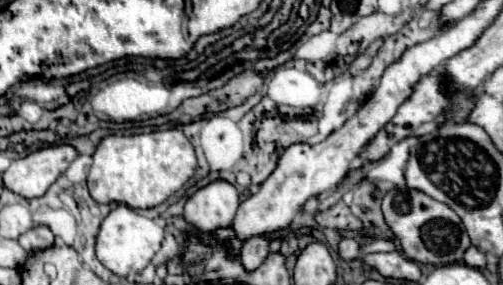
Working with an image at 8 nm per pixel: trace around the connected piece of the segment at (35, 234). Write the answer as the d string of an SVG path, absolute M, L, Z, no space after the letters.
M35 227L35 229L31 229L31 231L27 231L27 233L23 233L21 237L19 237L19 243L21 243L21 247L25 249L25 251L39 251L39 249L47 249L47 247L51 247L53 245L53 241L55 241L55 237L53 237L53 233L47 229L47 227Z

